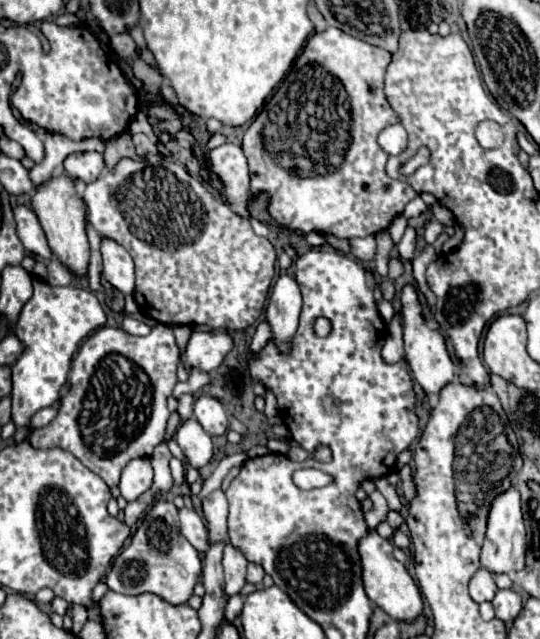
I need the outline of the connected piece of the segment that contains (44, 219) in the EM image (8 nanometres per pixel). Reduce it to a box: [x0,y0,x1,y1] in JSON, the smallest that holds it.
[30,173,90,275]

